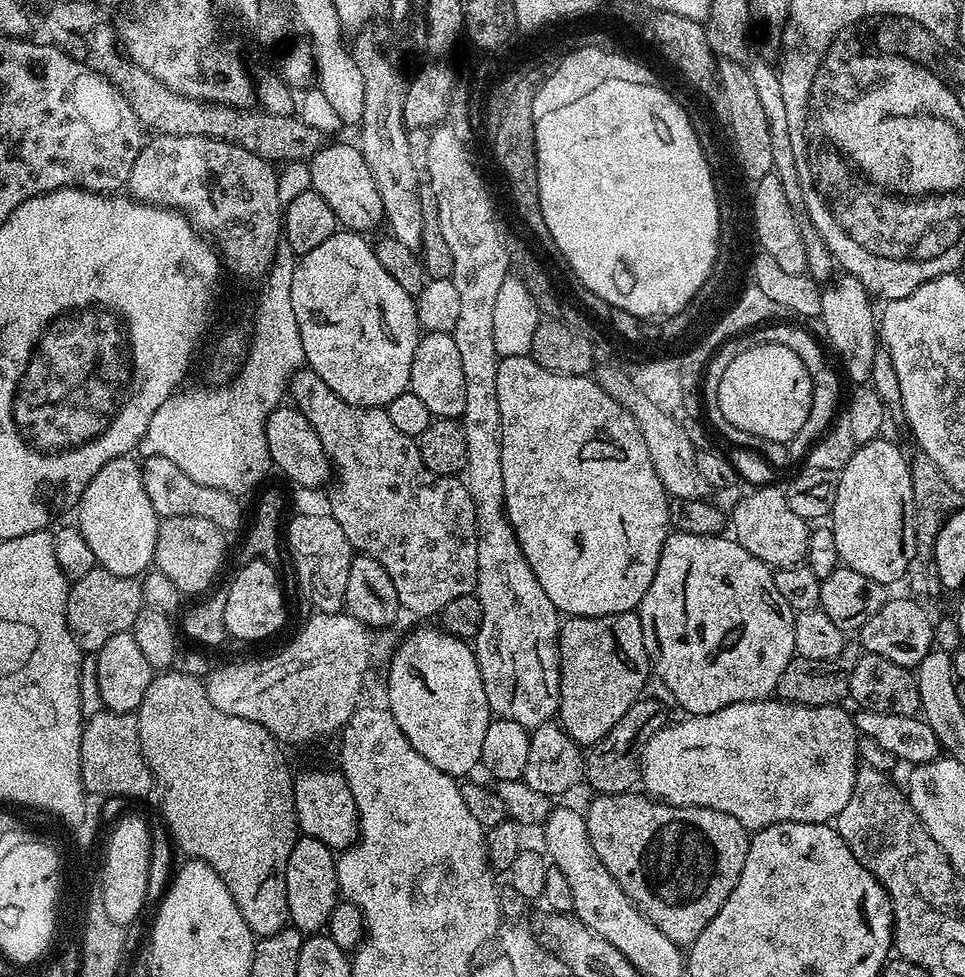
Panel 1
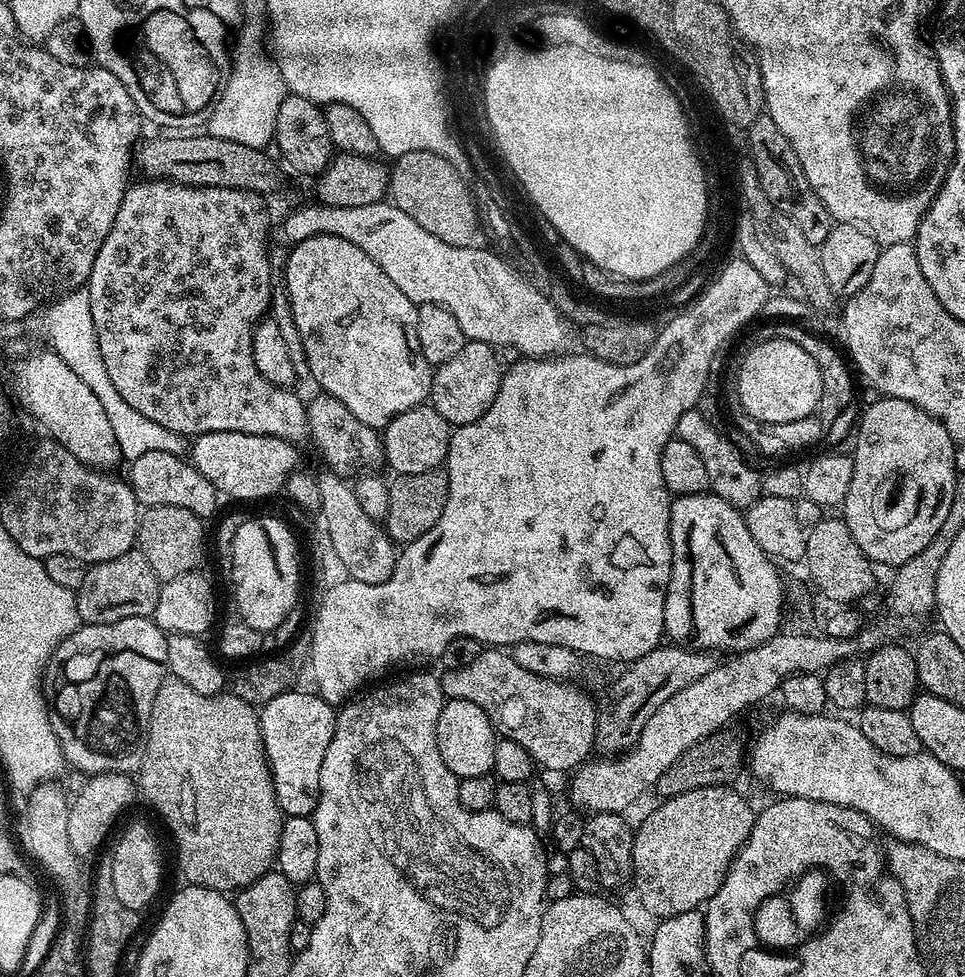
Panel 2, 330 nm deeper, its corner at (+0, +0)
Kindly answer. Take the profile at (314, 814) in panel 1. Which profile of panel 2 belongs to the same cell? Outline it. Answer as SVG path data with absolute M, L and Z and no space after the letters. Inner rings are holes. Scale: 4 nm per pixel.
M289 690L278 694L269 704L259 709L260 733L264 739L264 753L272 771L274 794L285 817L312 816L318 806L320 797L320 779L322 778L322 758L326 758L326 746L334 738L337 709L327 704L315 691L296 692Z

